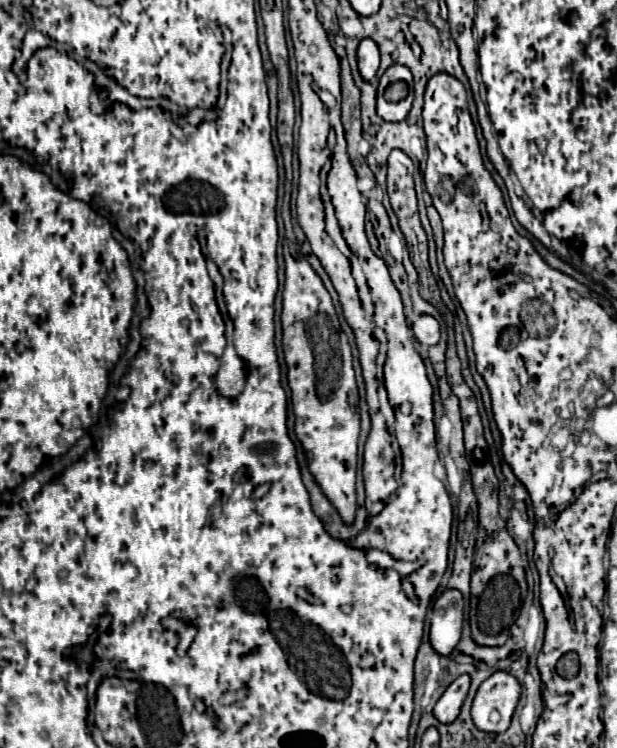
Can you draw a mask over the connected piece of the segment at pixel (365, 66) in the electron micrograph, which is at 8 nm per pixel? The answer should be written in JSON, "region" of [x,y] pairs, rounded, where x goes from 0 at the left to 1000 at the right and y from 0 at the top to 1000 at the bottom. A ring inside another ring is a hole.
{"region":[[[590,51],[580,61],[580,91],[590,107],[603,107],[609,102],[609,94],[616,88],[616,72],[613,72],[613,61],[606,59],[606,53]]]}

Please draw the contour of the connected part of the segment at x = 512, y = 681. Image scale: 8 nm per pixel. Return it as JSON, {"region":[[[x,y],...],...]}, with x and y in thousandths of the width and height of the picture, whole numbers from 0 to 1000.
{"region":[[[801,898],[788,906],[765,939],[765,963],[781,979],[820,979],[843,936],[843,912],[823,898]]]}

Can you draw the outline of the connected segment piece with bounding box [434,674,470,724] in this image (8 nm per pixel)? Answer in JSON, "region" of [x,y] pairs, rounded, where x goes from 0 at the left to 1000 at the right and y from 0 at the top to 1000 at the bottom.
{"region":[[[749,901],[742,904],[716,928],[716,933],[707,939],[703,944],[703,957],[713,968],[729,968],[742,960],[742,952],[749,947],[749,939],[759,928],[759,917],[762,917],[762,904]]]}

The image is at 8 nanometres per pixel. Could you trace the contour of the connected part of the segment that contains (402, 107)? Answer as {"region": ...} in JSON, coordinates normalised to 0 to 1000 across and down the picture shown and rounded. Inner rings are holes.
{"region":[[[619,123],[613,126],[613,139],[609,139],[609,150],[616,158],[622,158],[626,163],[648,163],[661,155],[668,142],[668,123],[661,126],[661,131],[648,134],[648,136],[626,136]]]}

